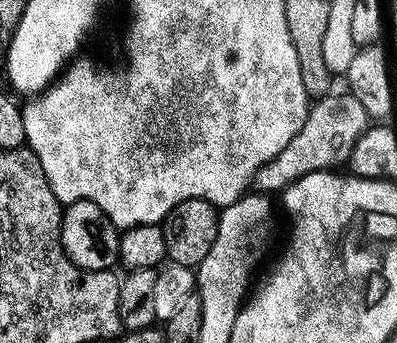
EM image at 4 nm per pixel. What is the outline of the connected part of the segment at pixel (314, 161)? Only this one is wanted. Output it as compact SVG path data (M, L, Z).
M350 93L323 95L310 106L307 121L303 121L303 129L299 129L299 133L295 133L295 137L287 141L287 149L283 149L283 153L275 153L275 157L271 157L271 161L263 164L253 175L252 186L261 193L281 193L304 175L316 171L332 172L337 169L333 167L340 163L341 166L348 164L355 141L359 141L370 123L368 113Z

